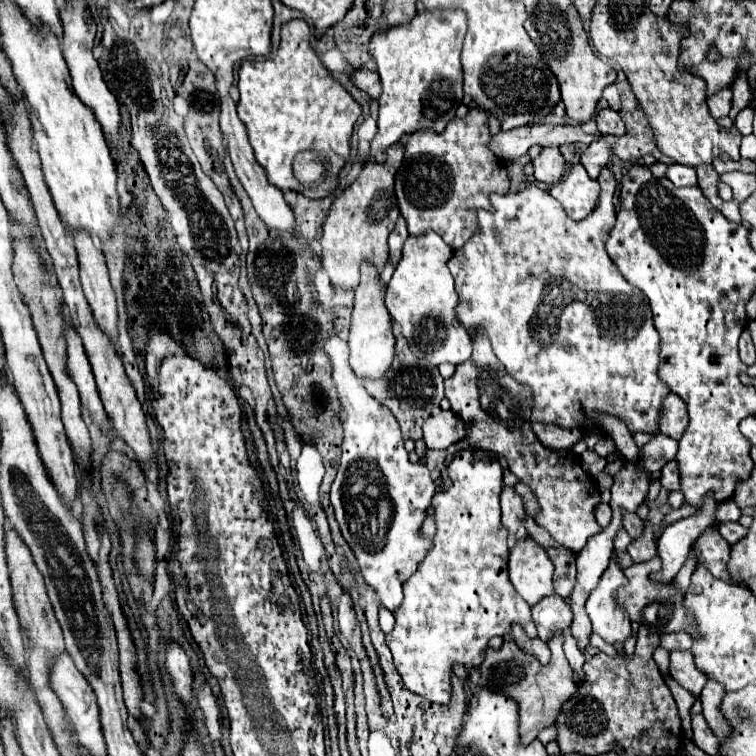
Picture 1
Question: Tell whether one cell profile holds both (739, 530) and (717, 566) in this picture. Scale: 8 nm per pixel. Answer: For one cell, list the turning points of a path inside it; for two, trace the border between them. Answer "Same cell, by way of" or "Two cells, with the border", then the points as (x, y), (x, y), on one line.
Two cells, with the border (717, 525), (719, 533), (723, 536), (723, 539), (725, 539), (725, 541), (729, 543), (730, 546)

